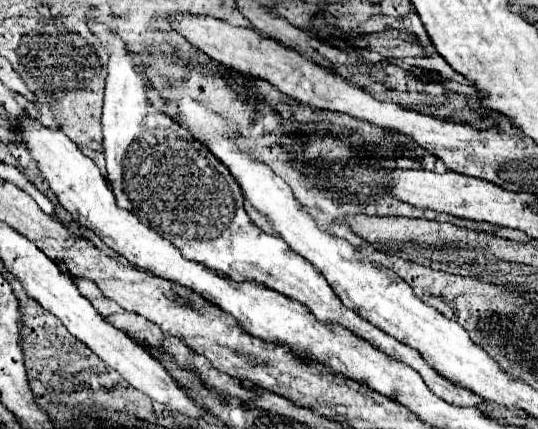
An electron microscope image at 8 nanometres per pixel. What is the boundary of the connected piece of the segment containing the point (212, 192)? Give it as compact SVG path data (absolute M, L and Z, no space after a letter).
M89 18L87 26L109 52L101 124L107 180L119 208L129 210L145 226L151 226L151 230L159 232L169 242L175 242L183 256L209 266L211 270L219 270L219 274L227 274L237 282L253 278L255 282L303 304L317 320L325 324L339 324L385 354L391 354L391 358L407 362L407 366L417 370L429 390L439 394L439 398L459 406L475 406L475 402L481 402L481 398L471 394L471 390L463 390L447 382L441 374L435 374L417 350L395 340L381 328L363 320L357 312L349 310L337 298L323 274L311 262L293 252L283 238L261 232L249 220L243 208L243 196L239 194L239 184L231 178L229 170L203 144L191 138L187 130L151 106L143 78L135 72L123 40L95 18Z

